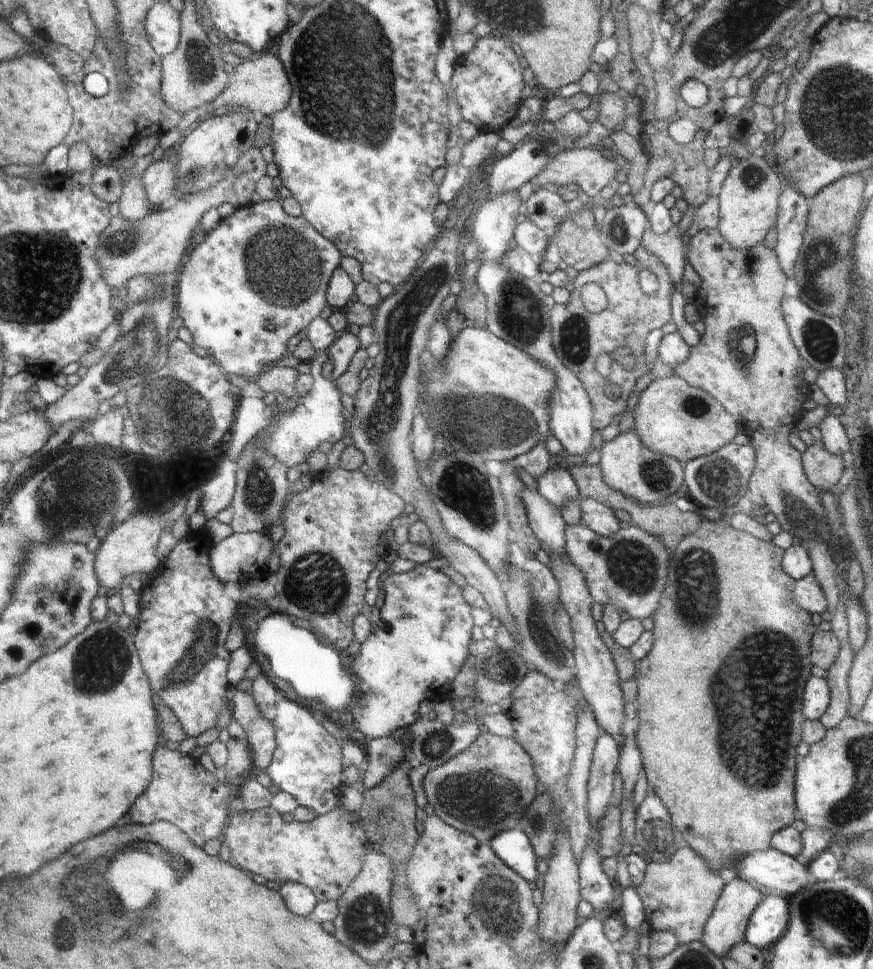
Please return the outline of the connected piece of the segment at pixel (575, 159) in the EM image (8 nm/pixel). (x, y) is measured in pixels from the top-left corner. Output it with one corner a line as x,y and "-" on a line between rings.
590,147
570,148
554,155
547,165
531,180
534,190
548,186
558,190
566,189
568,184
578,184
579,191
584,191
590,198
597,200
599,192
614,178
614,163
610,156

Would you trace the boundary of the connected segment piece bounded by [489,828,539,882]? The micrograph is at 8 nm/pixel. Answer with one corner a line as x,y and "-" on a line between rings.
508,829
491,838
491,848
501,857
504,864
515,869
521,877
534,882
538,876
537,856
529,838
518,829

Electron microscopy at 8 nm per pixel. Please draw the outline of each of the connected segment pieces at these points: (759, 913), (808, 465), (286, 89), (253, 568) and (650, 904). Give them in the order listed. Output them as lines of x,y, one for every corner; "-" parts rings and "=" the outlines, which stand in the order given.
771,891
755,908
748,923
745,940
759,949
774,945
790,926
790,910
787,896
=
807,446
801,457
807,479
820,493
831,492
844,474
842,457
830,454
823,446
=
262,53
256,60
244,61
235,68
231,77
231,86
218,98
218,106
229,106
232,109
256,110
258,102
258,116
270,117
286,107
290,100
290,80
281,60
276,53
=
262,532
236,533
229,539
214,546
211,554
211,567
214,576
232,588
250,581
261,581
268,578
266,558
272,554
274,542
=
688,846
676,850
664,862
660,862
659,859
647,859
646,863
644,878
641,884
634,888
645,906
645,920
649,922
651,930
673,930
678,935
680,944
701,941
703,939
703,930
705,929
707,918
712,914
718,897
725,885
720,875
720,870
713,869
693,848

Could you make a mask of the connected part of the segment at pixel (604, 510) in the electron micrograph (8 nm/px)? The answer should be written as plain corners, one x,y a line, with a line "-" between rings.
582,497
581,520
585,526
603,537
611,537
622,528
623,524
615,517
611,508
602,504
598,499

